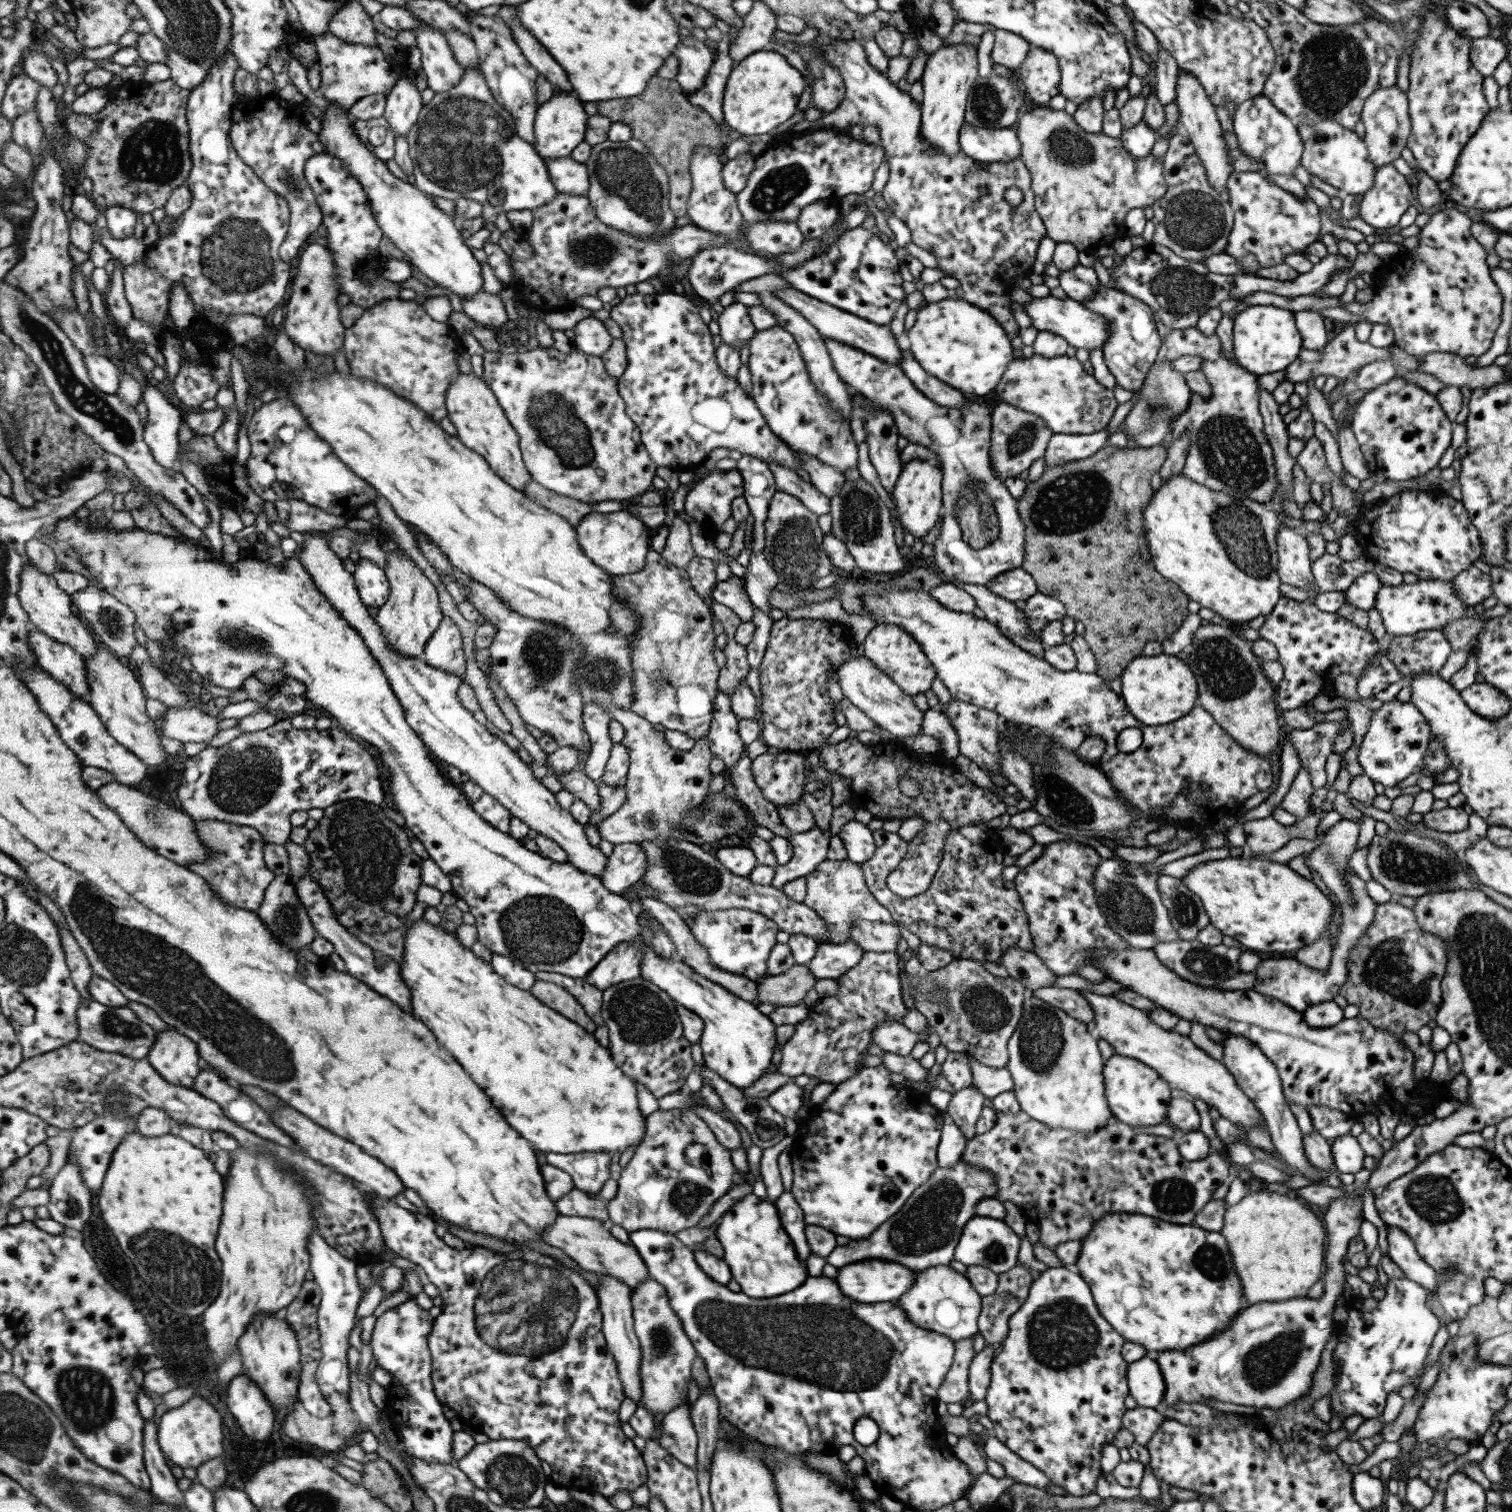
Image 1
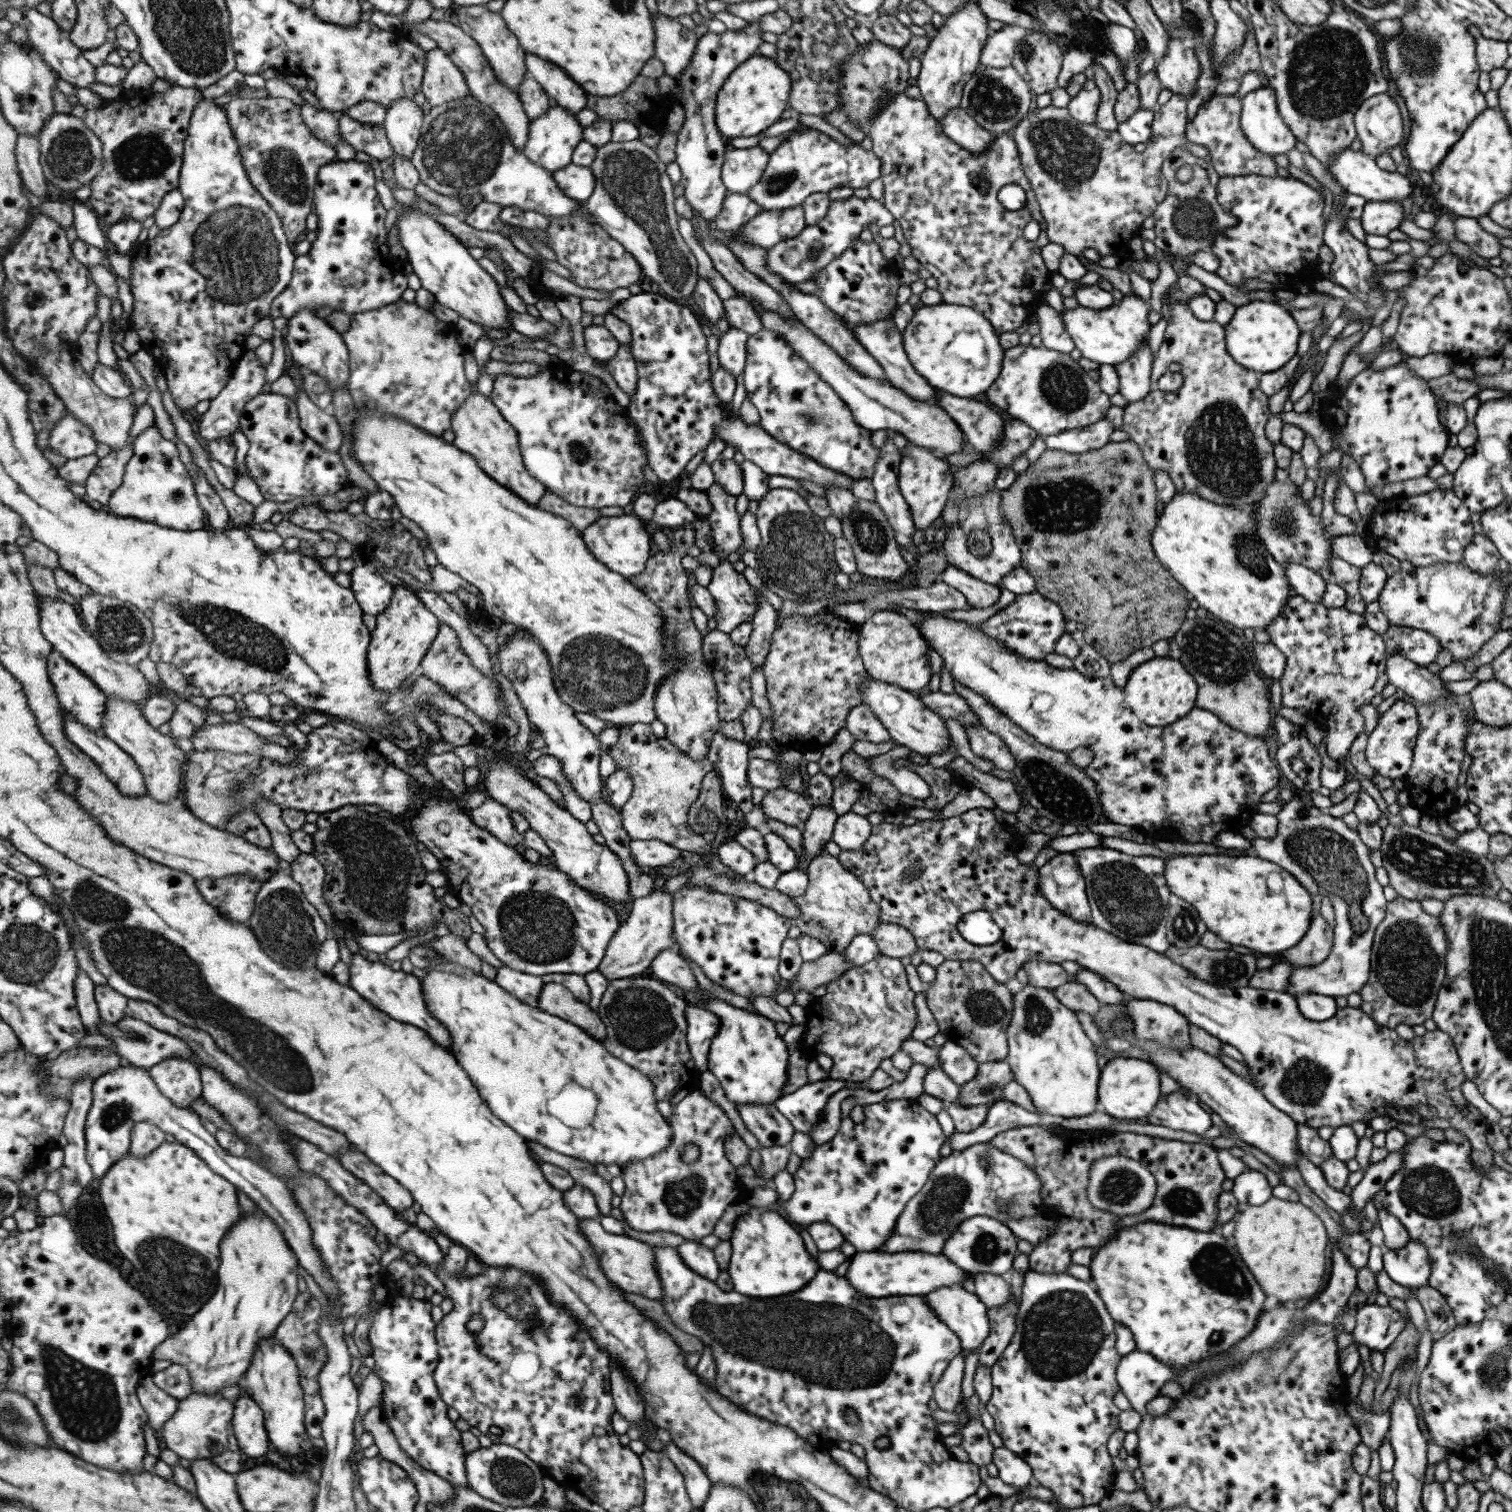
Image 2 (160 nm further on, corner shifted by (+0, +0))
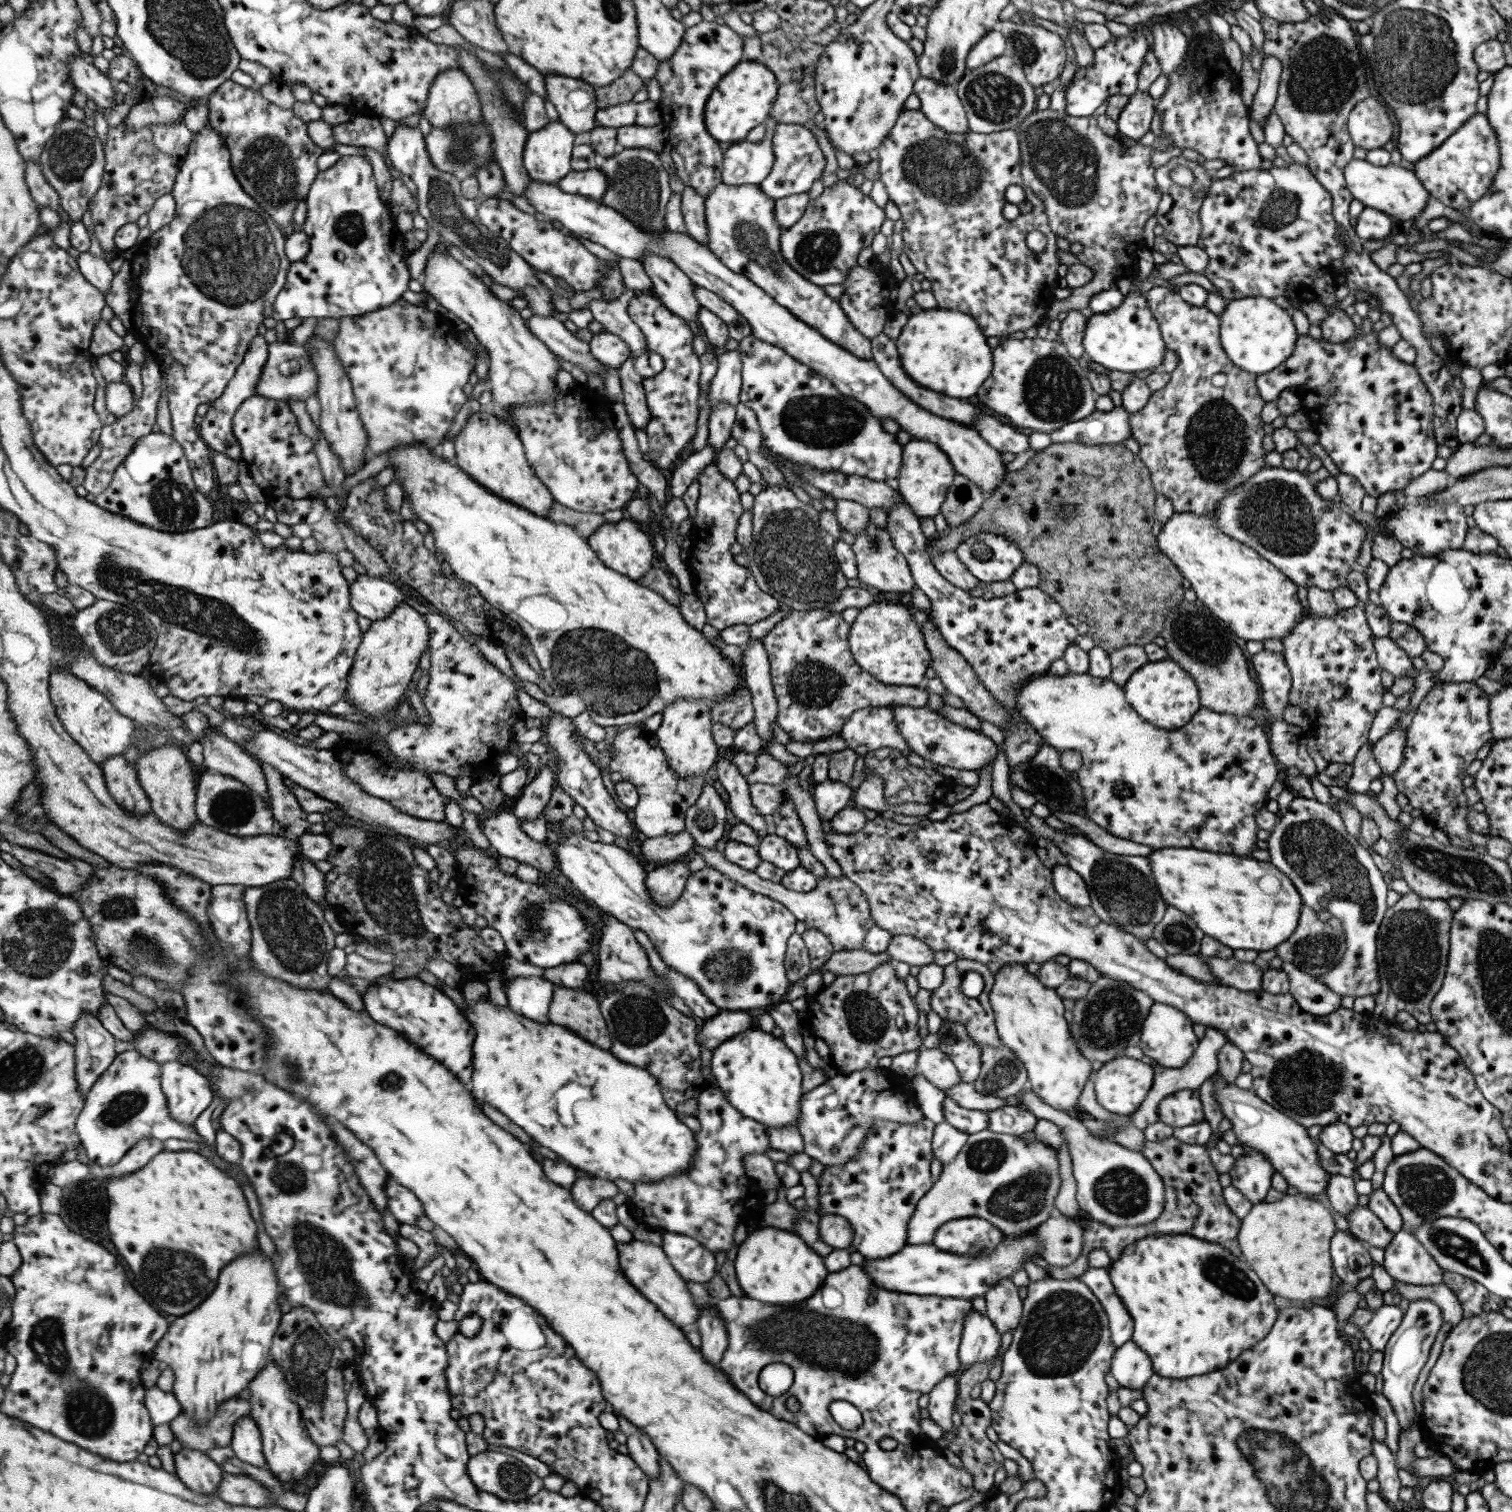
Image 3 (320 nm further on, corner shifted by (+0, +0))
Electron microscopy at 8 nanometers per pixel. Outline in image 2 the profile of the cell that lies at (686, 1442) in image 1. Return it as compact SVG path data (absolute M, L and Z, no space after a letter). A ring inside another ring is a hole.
M671 1442L665 1443L663 1452L680 1471L684 1478L685 1492L688 1494L689 1502L695 1510L699 1510L712 1487L703 1469L699 1468L699 1465L689 1455L679 1451Z

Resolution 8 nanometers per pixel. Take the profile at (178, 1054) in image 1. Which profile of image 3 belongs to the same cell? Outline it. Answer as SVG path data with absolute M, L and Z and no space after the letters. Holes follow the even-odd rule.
M181 1061L163 1064L162 1089L171 1116L181 1124L195 1126L197 1118L213 1104L213 1089L209 1080Z

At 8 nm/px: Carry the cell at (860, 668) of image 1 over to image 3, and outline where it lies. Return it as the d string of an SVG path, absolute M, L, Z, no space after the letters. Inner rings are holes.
M893 706L891 710L898 731L908 747L924 760L929 760L939 766L950 766L957 770L973 770L973 772L977 772L990 762L993 763L998 746L987 735L953 724L925 706Z

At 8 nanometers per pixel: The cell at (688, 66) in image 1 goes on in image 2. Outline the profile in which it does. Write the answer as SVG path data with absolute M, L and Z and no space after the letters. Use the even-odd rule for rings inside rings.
M651 14L654 30L654 57L663 65L665 75L681 78L689 66L697 38L693 31L683 27L676 19L663 14Z

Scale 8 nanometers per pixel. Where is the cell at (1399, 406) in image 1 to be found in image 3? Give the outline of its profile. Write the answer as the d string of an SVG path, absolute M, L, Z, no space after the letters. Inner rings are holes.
M1364 316L1361 325L1358 327L1357 335L1351 336L1342 343L1330 343L1325 339L1313 339L1309 335L1303 335L1296 338L1293 352L1276 369L1256 375L1255 386L1258 395L1264 402L1273 402L1279 396L1279 393L1290 386L1295 388L1297 395L1301 398L1301 408L1303 414L1309 419L1310 427L1317 434L1317 443L1331 459L1331 462L1337 467L1339 473L1355 478L1355 481L1363 488L1365 495L1377 498L1385 493L1392 491L1402 491L1413 478L1418 478L1421 474L1431 469L1431 463L1437 457L1437 443L1432 430L1431 420L1433 419L1432 396L1423 384L1418 375L1417 369L1413 364L1401 362L1394 356L1390 348L1385 348L1378 343L1378 334L1373 332L1373 323Z

